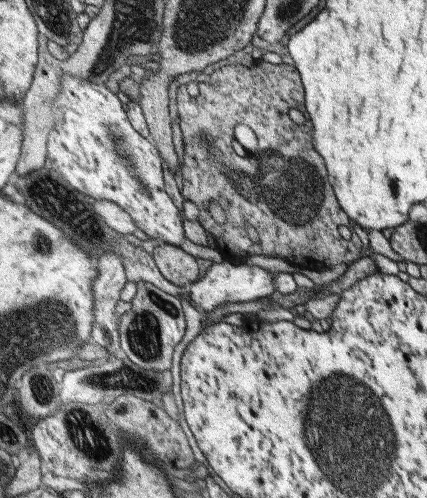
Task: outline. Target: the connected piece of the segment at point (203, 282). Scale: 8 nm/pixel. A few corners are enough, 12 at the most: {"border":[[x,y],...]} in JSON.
{"border":[[213,263],[191,284],[197,309],[289,294],[291,273]]}

